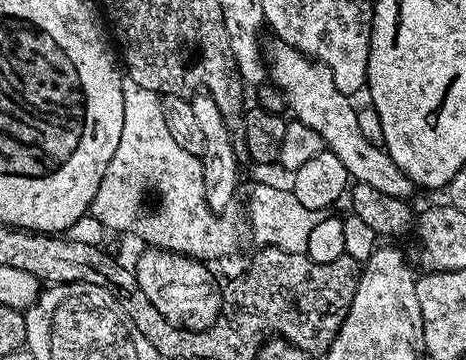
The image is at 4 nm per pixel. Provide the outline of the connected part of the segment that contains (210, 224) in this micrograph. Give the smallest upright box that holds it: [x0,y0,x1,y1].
[89,79,237,263]

